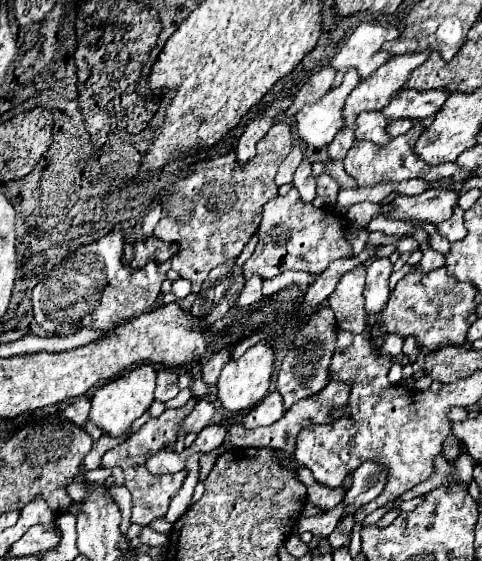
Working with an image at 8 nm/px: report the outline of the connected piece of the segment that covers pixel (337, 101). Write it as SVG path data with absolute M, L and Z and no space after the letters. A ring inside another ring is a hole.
M348 70L338 88L332 88L318 102L304 106L296 114L296 132L304 144L312 148L322 148L332 142L334 134L342 126L340 122L342 122L344 102L358 82L360 76L354 70Z

